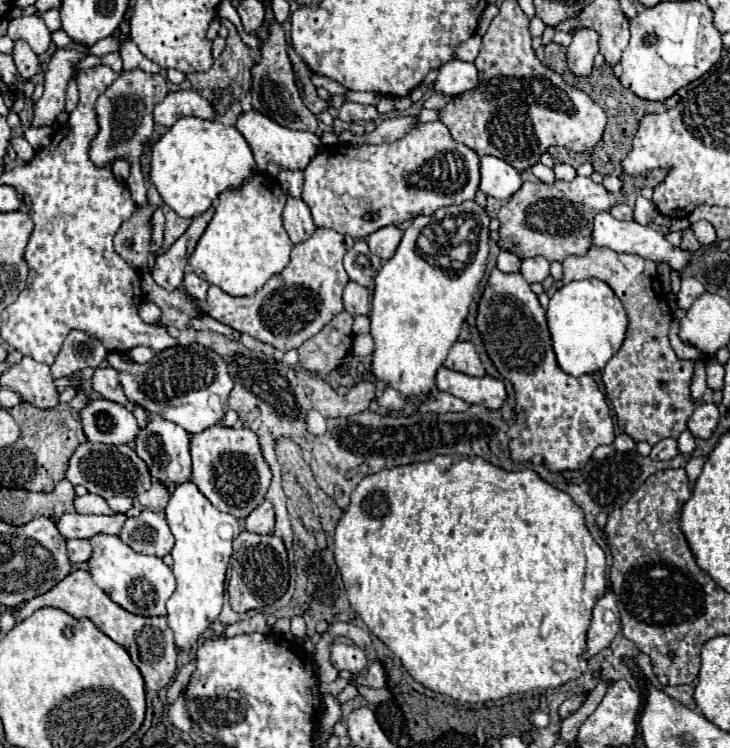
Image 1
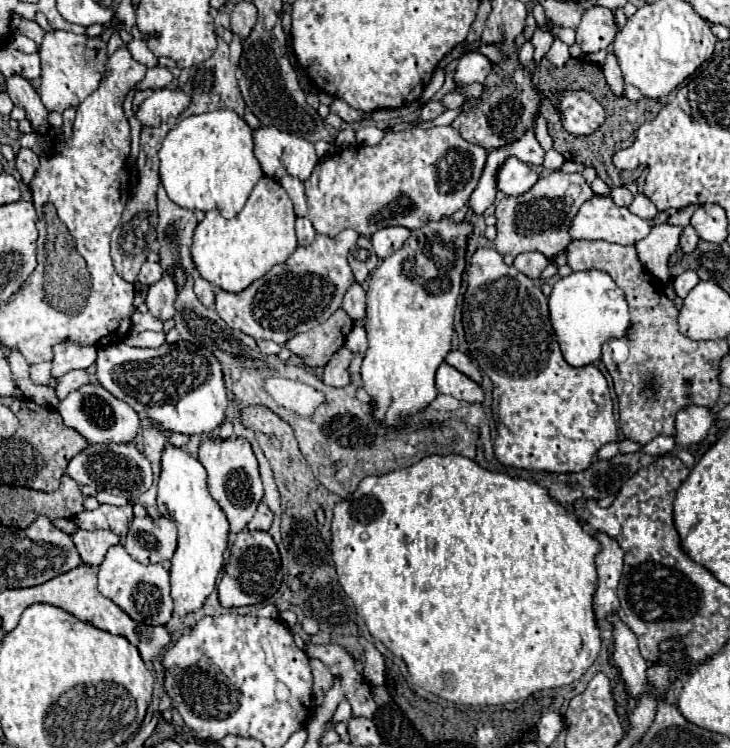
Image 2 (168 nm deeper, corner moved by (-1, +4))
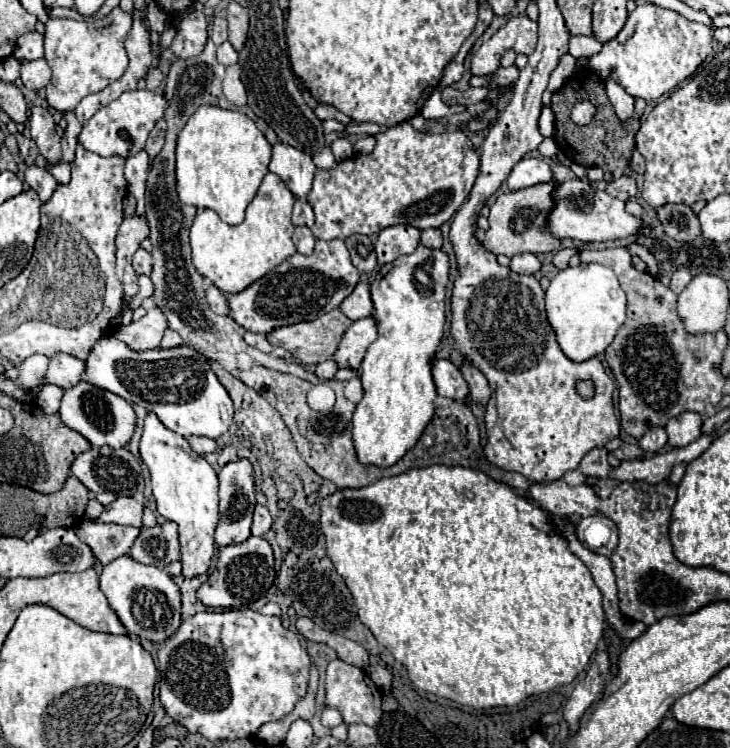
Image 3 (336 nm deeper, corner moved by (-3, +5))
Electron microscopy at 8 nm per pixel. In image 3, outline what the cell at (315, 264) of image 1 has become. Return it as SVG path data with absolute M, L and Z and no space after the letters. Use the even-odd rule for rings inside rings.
M341 239L317 241L311 255L295 253L273 271L263 275L259 281L243 289L241 293L227 295L231 319L251 333L271 333L275 327L285 327L291 323L313 321L319 315L341 305L345 297L351 295L359 283L359 271L349 259L349 251Z

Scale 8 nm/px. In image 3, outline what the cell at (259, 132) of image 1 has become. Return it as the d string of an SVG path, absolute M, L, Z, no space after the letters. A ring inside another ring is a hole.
M277 141L273 145L273 157L269 163L269 171L279 175L291 193L299 199L305 199L311 191L315 165L305 151L299 151L287 143Z

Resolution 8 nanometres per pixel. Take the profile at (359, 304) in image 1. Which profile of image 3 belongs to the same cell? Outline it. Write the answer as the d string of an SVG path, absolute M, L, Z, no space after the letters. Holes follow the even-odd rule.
M365 281L357 283L355 291L341 303L341 311L351 321L365 319L365 317L369 317L373 313L373 301L371 301L371 295L369 295L369 285Z

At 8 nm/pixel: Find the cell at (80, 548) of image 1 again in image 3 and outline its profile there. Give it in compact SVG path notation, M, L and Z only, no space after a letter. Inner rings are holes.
M79 523L75 527L77 537L87 543L95 555L95 559L101 565L111 563L113 559L127 555L133 541L139 535L139 529L135 527L123 527L123 525L101 525L101 523Z

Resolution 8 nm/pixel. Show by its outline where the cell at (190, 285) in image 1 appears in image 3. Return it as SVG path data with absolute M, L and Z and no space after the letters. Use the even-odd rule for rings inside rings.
M211 285L209 291L207 291L207 303L209 303L211 311L217 313L217 315L227 315L227 313L229 313L227 297L225 297L225 293L221 293L215 285Z

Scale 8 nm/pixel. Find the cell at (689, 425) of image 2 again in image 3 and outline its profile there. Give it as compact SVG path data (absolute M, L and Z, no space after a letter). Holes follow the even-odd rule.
M685 411L677 417L673 417L665 425L665 431L669 435L669 445L673 445L673 447L689 445L697 437L701 437L701 427L703 427L703 419L699 413Z

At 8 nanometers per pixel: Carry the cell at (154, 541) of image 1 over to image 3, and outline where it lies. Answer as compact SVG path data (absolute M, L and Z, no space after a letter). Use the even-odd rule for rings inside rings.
M165 521L163 525L155 525L151 529L143 527L129 555L143 565L157 565L161 569L171 561L177 561L179 559L177 525Z

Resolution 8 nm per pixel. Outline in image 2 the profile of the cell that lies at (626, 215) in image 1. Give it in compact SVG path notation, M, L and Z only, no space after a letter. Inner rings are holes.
M615 186L611 188L611 198L617 206L629 206L633 202L633 194L625 186Z

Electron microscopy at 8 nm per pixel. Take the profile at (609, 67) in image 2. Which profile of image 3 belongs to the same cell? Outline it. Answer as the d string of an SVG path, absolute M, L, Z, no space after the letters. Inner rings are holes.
M607 79L605 81L605 87L607 87L607 95L609 95L609 101L613 103L615 107L615 113L621 121L629 119L635 115L635 107L633 107L633 97L627 95L627 91L623 91L623 85L619 81L613 81L613 79Z

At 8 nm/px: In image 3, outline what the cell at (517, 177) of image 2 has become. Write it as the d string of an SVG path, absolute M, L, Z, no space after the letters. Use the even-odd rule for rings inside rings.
M523 157L511 171L511 175L507 177L507 185L511 191L519 191L519 189L527 189L533 187L537 183L545 183L551 181L551 169L547 165L547 161L543 159L533 159L533 157Z

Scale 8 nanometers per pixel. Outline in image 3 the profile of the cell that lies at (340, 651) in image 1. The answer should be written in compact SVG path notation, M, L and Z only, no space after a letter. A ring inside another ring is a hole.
M333 659L327 667L327 677L325 677L325 689L327 689L327 697L325 697L325 705L335 707L341 711L343 721L347 725L351 723L365 723L369 727L375 727L383 715L381 711L381 693L377 693L375 683L365 675L363 669L349 665L341 659Z

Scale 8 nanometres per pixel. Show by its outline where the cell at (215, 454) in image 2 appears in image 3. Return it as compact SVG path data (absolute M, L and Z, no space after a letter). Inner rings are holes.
M239 457L219 469L219 527L215 531L215 543L219 547L241 543L251 535L251 517L255 509L255 477L249 459Z

